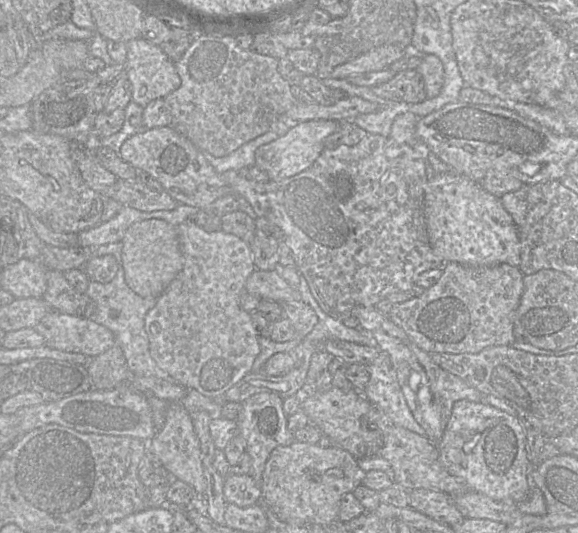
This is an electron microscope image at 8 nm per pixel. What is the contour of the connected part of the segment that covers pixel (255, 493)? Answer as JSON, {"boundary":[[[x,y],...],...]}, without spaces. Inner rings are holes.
{"boundary":[[[249,474],[224,478],[224,497],[227,503],[244,508],[260,502],[260,483],[257,483]]]}

